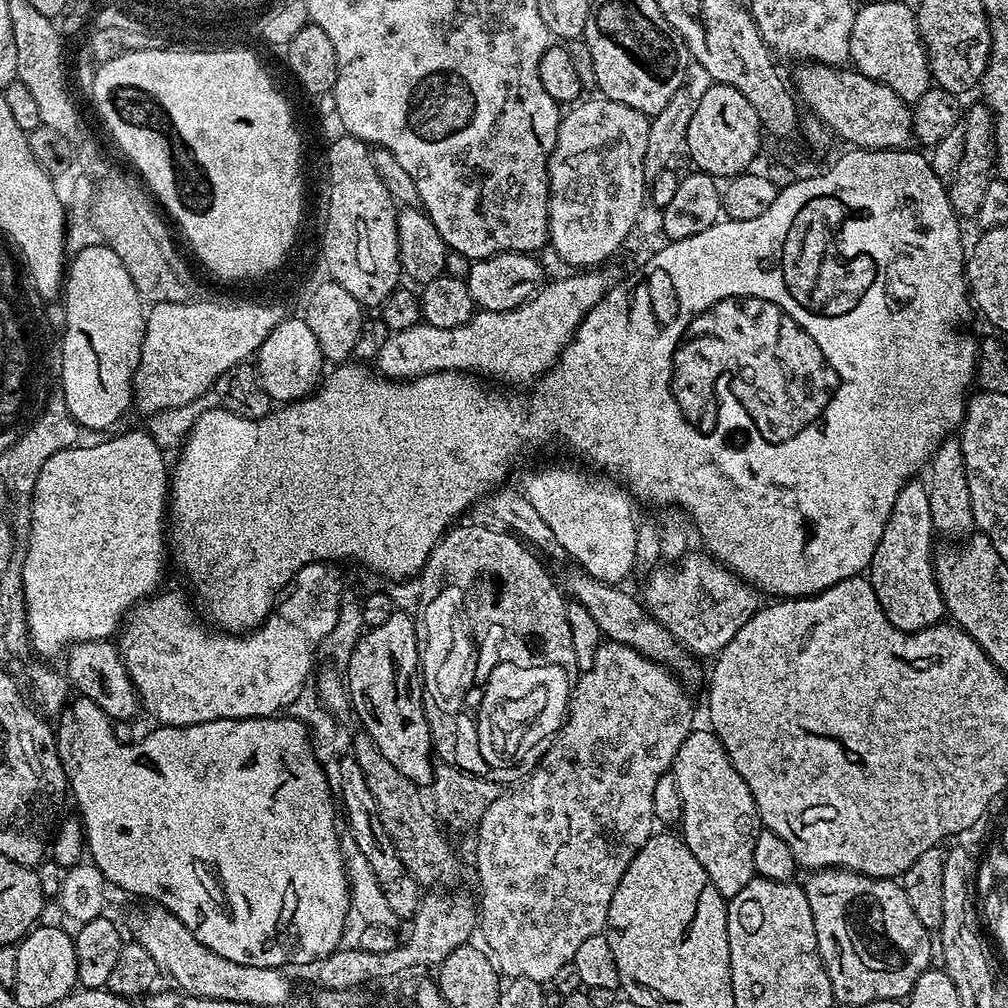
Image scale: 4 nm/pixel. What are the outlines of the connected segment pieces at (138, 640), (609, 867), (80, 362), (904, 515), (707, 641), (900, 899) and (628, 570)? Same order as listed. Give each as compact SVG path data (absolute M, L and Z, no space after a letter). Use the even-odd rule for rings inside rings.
M164 592L153 594L146 602L141 602L133 606L124 618L124 623L118 629L118 647L120 657L126 666L126 670L132 679L132 685L136 687L136 695L142 701L143 711L148 711L156 719L155 723L169 728L181 728L182 726L194 726L202 722L214 722L215 720L258 720L262 716L275 716L283 713L292 702L298 699L305 691L304 683L308 680L308 671L312 668L313 649L307 648L302 643L302 638L294 630L290 630L283 622L269 622L261 624L260 627L251 629L243 635L229 634L223 630L213 630L198 615L193 601L183 596L180 592Z
M603 641L591 669L577 677L570 692L568 715L559 732L543 749L538 767L521 783L525 783L521 788L513 792L512 789L505 791L504 796L491 803L486 810L474 839L477 850L474 873L480 879L481 892L478 901L478 932L484 935L483 943L497 969L505 977L521 976L539 982L552 980L564 967L567 969L571 965L574 954L578 954L578 946L582 946L586 938L594 938L605 931L610 914L610 898L614 898L614 890L618 890L618 882L622 882L626 866L634 862L634 854L638 854L638 850L642 850L644 843L654 834L654 786L658 786L658 778L669 775L678 754L678 746L682 746L682 742L686 742L688 735L694 731L692 700L684 691L683 683L665 665L646 658L624 643Z
M104 242L86 246L86 250L71 257L66 268L62 301L66 310L66 342L60 344L58 388L60 386L66 406L81 429L93 428L100 432L118 423L124 411L133 407L136 367L144 345L146 308L140 291L134 286L130 274L126 274L126 266L122 266L122 258L118 258L118 254Z
M923 479L907 480L894 498L894 510L886 518L882 538L868 563L866 575L878 594L878 602L890 622L903 632L926 630L945 619L944 599L934 571L932 515L928 486Z
M689 551L671 566L656 567L643 581L642 603L647 615L666 626L683 648L697 657L712 658L760 611L762 596L735 572L729 572L711 556L700 552Z
M818 868L809 876L812 877L803 881L802 887L806 902L810 902L810 914L814 914L818 954L830 978L833 1001L837 1005L856 1006L879 1000L903 1001L934 960L933 933L922 926L922 922L918 922L903 887L895 879L863 876L860 872L849 872L846 868Z
M552 464L546 466L540 470L536 470L530 473L524 480L522 485L522 491L527 497L531 505L534 506L534 510L538 511L542 519L545 520L546 526L550 527L550 530L554 533L554 538L557 542L557 547L560 550L564 550L577 564L575 564L581 571L590 574L594 578L598 578L599 581L604 581L607 584L619 585L626 576L630 576L633 573L633 561L635 559L636 540L638 524L636 518L633 518L634 512L632 510L632 504L634 505L633 499L629 494L628 490L615 479L608 477L604 474L590 474L588 472L580 472L576 467L568 464Z

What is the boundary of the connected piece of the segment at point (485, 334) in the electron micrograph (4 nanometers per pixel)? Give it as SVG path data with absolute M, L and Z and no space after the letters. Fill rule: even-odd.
M604 270L577 271L576 276L564 276L561 280L549 279L529 300L514 310L505 312L477 311L462 326L443 328L418 323L401 332L389 335L386 346L377 354L374 364L379 375L394 380L415 380L431 372L466 372L477 377L493 376L496 380L505 380L508 384L524 384L535 381L559 360L564 347L572 341L573 334L586 314L608 293L610 279Z

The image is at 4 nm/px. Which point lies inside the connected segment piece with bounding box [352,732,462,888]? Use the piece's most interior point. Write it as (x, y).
(414, 831)

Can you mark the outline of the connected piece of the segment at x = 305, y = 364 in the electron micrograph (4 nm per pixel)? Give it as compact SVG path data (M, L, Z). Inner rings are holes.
M285 318L281 324L274 326L256 353L254 363L256 372L260 375L260 384L273 402L304 399L321 383L326 368L322 350L318 350L318 342L302 318Z

